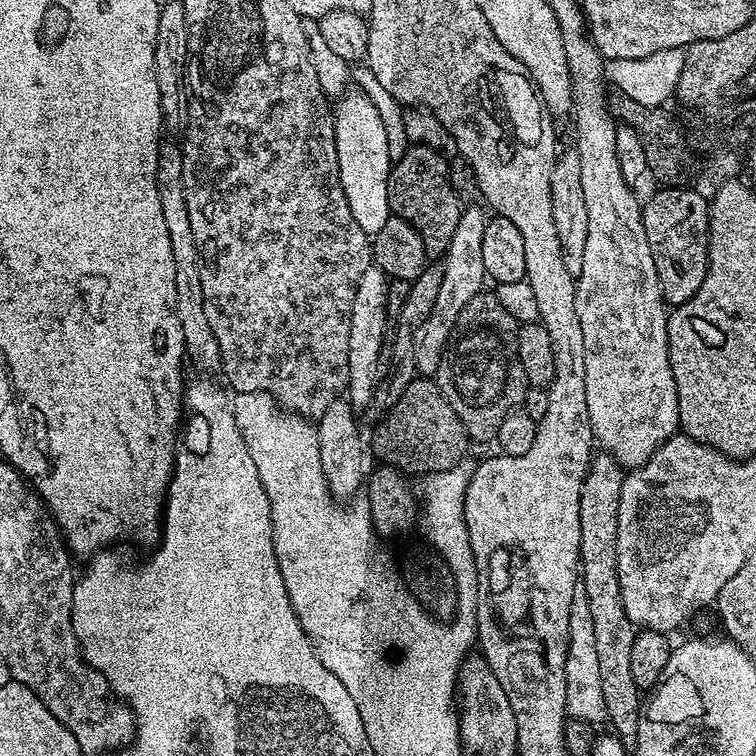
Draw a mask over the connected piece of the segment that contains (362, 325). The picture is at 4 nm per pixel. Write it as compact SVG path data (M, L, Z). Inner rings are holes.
M370 266L362 270L362 278L358 278L358 290L354 290L354 306L350 306L350 342L348 343L348 393L346 399L353 409L368 408L372 397L376 395L378 381L376 381L376 363L380 360L384 348L386 352L386 337L390 332L390 313L388 311L388 290L390 278L381 268Z

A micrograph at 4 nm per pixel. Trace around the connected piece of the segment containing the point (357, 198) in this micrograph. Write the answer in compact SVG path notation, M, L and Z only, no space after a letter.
M363 90L345 91L340 101L335 101L336 149L338 150L338 170L346 202L350 202L350 214L362 230L375 234L386 226L390 209L388 207L388 175L392 173L394 157L388 146L386 126L374 106L374 102Z

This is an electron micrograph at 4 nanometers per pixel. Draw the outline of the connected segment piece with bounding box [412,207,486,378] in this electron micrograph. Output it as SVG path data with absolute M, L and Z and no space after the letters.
M465 207L460 214L458 230L454 230L454 238L450 238L450 246L442 257L442 286L438 289L438 298L434 308L430 310L430 318L418 326L414 334L412 347L412 362L421 377L431 377L442 362L444 347L452 337L454 326L458 322L458 314L462 314L462 306L470 302L485 287L486 277L482 266L482 234L486 223L485 209Z

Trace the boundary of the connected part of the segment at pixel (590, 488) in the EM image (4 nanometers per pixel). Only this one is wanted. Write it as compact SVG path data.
M600 450L592 457L582 482L580 495L580 562L582 587L590 602L594 622L594 646L598 646L598 672L607 700L608 720L624 747L636 747L638 718L642 707L642 690L634 682L630 654L634 651L637 629L626 614L618 578L618 502L624 485L625 469L607 452Z

